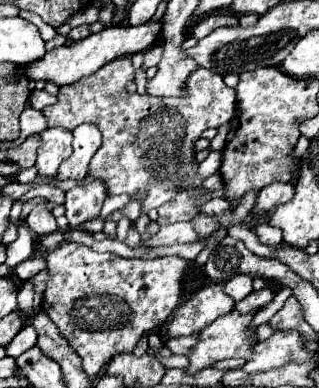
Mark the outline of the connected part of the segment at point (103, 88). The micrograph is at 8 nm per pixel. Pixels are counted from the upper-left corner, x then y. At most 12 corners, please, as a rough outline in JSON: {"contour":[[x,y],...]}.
{"contour":[[129,57],[59,87],[51,127],[97,125],[89,175],[159,209],[193,143],[235,117],[199,67],[185,97],[129,93]]}

